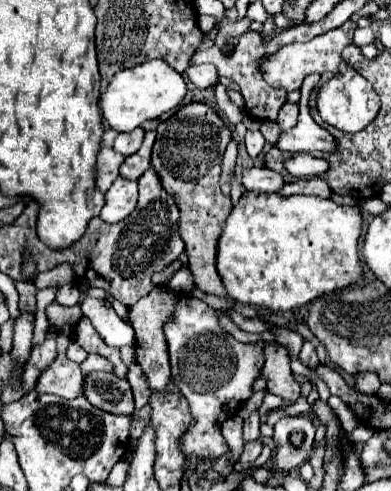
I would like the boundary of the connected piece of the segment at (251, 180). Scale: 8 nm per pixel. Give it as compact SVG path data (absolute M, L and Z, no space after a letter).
M245 168L243 170L243 186L253 192L277 192L283 186L283 178L279 172L269 168Z

